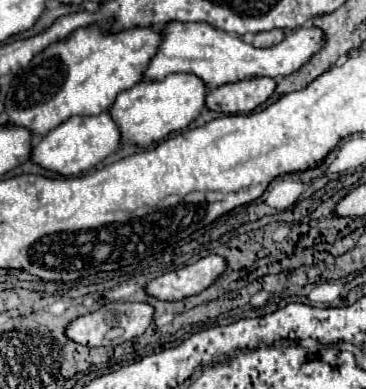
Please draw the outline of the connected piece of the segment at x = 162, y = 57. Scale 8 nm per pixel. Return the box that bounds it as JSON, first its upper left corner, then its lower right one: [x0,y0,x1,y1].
[145,21,325,87]

